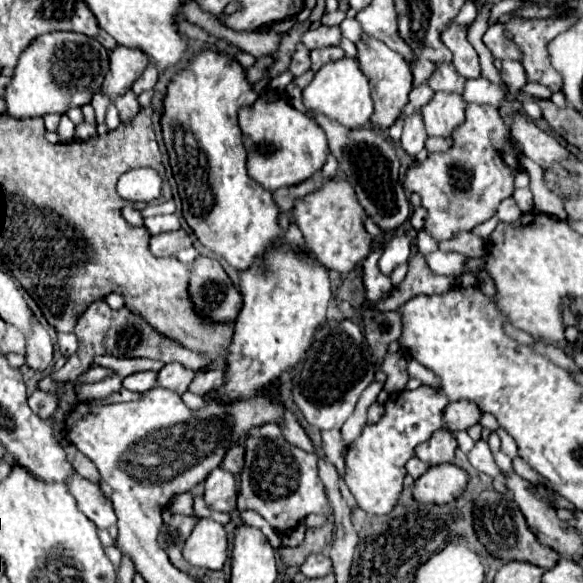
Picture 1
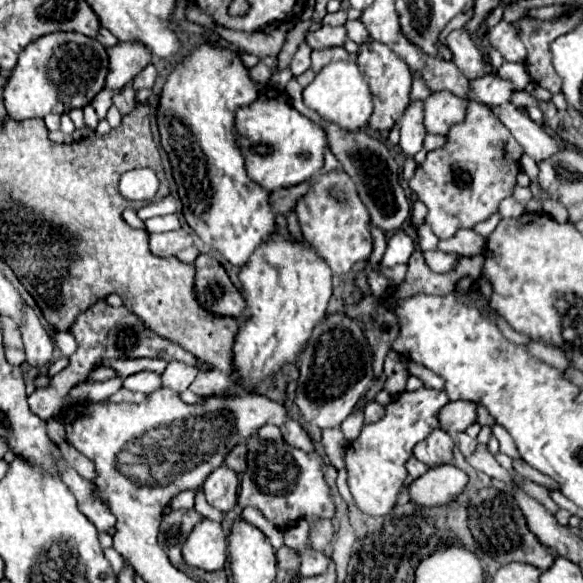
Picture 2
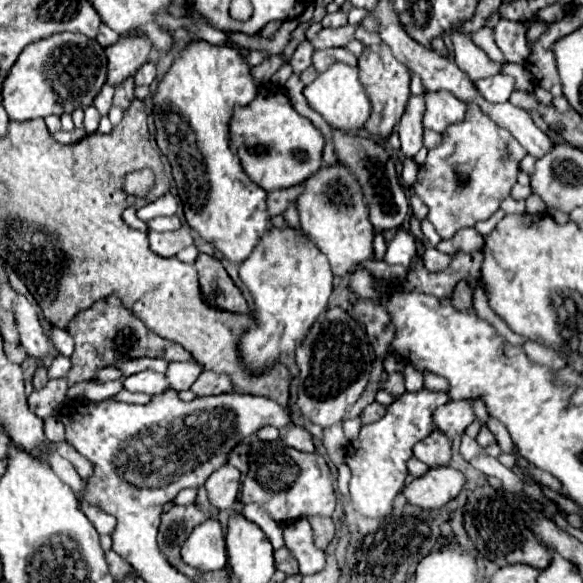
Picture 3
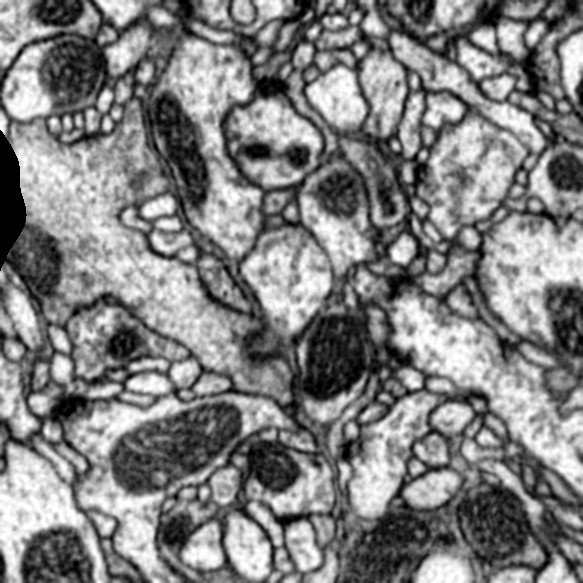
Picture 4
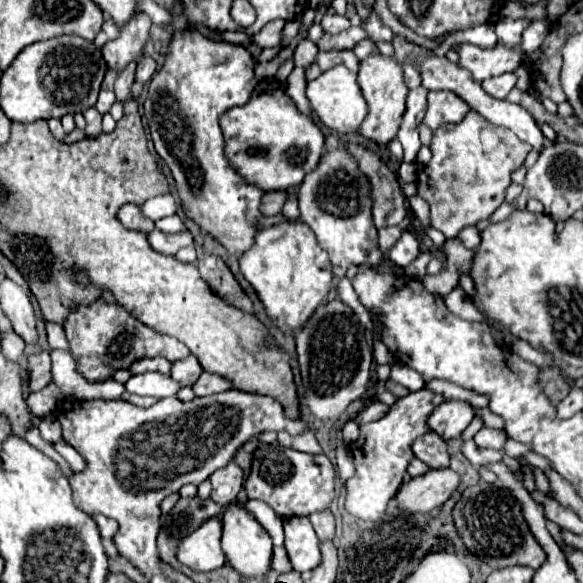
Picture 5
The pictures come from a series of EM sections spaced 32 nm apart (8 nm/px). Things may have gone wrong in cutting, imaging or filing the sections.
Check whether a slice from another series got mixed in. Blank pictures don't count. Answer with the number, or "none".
none

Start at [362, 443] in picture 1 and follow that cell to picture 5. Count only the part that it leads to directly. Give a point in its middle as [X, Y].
[382, 454]

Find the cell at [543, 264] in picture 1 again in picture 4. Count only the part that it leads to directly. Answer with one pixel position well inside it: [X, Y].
[556, 287]

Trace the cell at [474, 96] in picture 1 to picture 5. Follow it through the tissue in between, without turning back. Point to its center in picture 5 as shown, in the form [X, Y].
[499, 86]

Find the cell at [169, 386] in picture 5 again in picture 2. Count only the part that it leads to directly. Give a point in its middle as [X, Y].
[146, 383]

